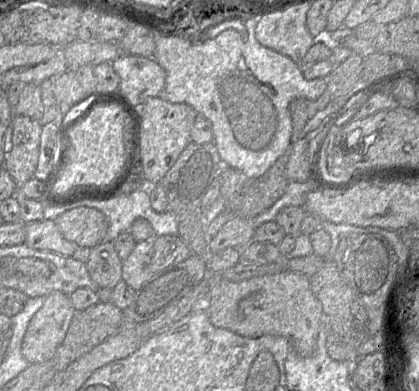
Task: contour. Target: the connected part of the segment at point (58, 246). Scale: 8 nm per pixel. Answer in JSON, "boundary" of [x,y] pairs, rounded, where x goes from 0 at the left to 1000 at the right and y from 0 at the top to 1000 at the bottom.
{"boundary":[[[100,560],[60,573],[60,624],[79,637],[126,642],[153,655],[174,655],[189,632],[160,614],[134,570],[119,560]]]}

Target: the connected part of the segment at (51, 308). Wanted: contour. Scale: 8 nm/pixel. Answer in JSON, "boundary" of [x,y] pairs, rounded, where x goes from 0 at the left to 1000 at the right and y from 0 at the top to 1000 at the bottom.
{"boundary":[[[126,744],[69,824],[53,905],[72,931],[122,921],[148,880],[181,793],[167,757]]]}

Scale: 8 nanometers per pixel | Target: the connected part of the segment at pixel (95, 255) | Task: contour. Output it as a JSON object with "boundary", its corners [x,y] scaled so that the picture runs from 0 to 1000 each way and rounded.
{"boundary":[[[265,616],[217,634],[208,645],[205,680],[227,737],[270,739],[291,714],[291,670]]]}

